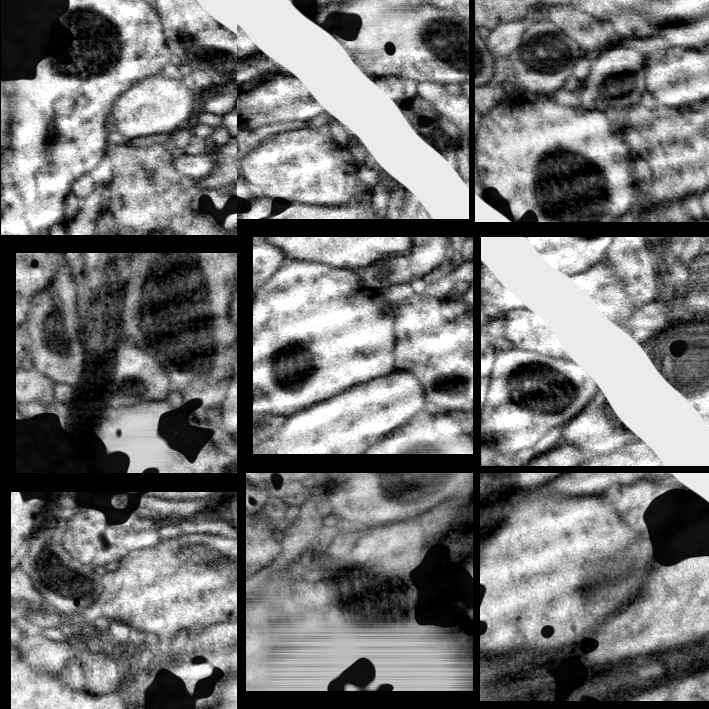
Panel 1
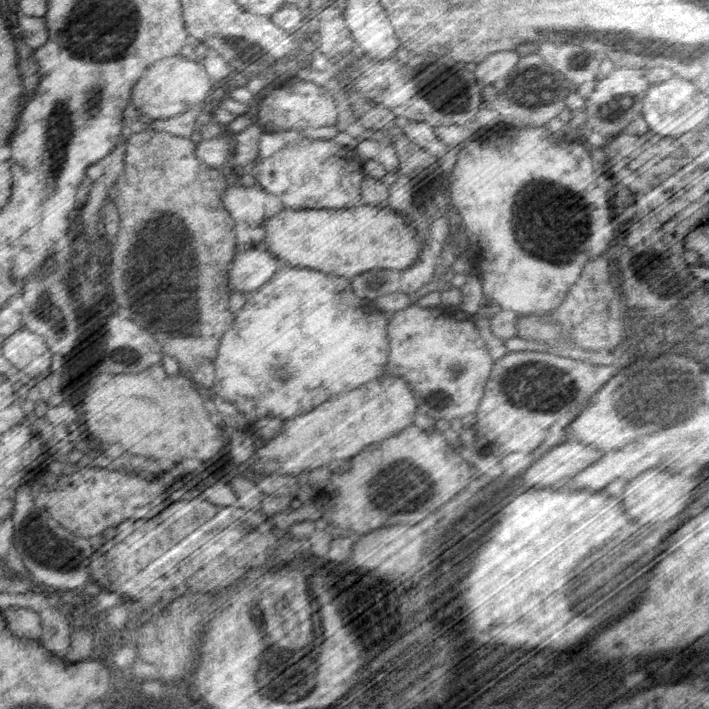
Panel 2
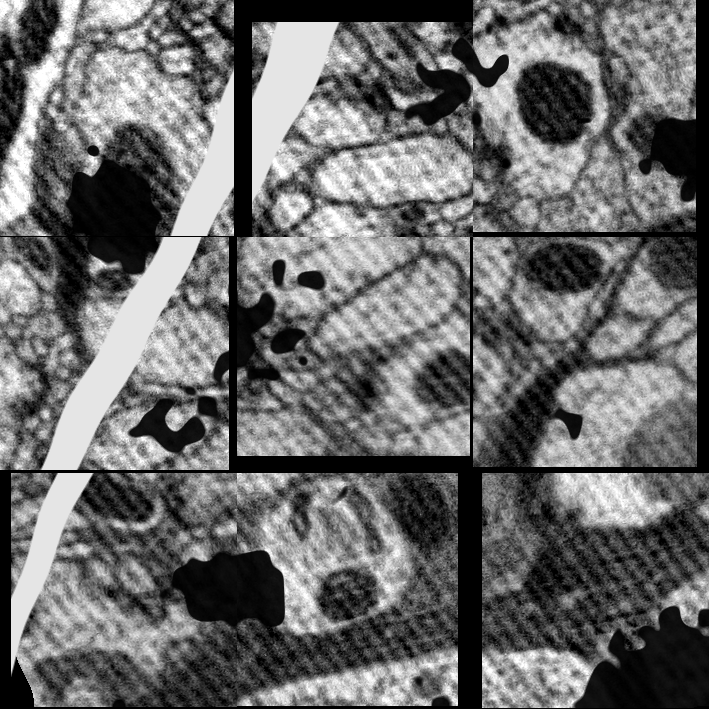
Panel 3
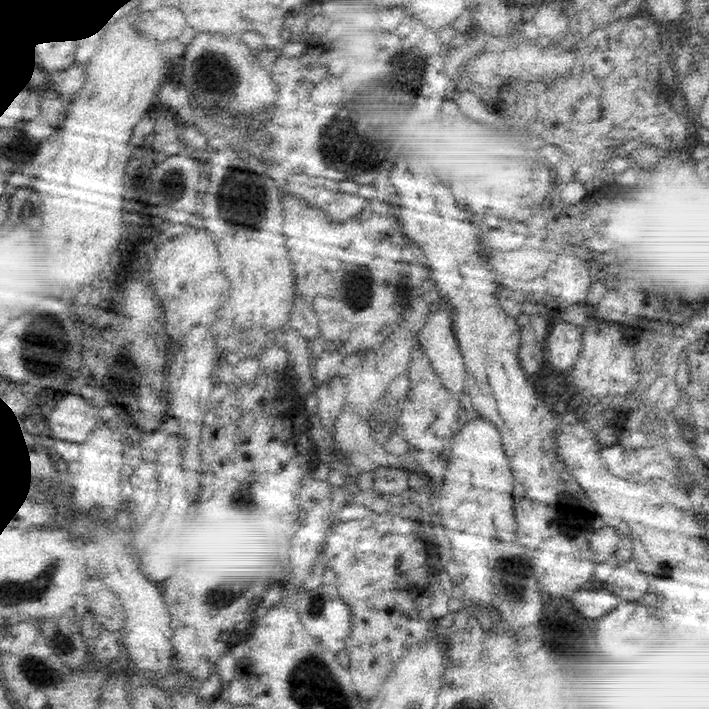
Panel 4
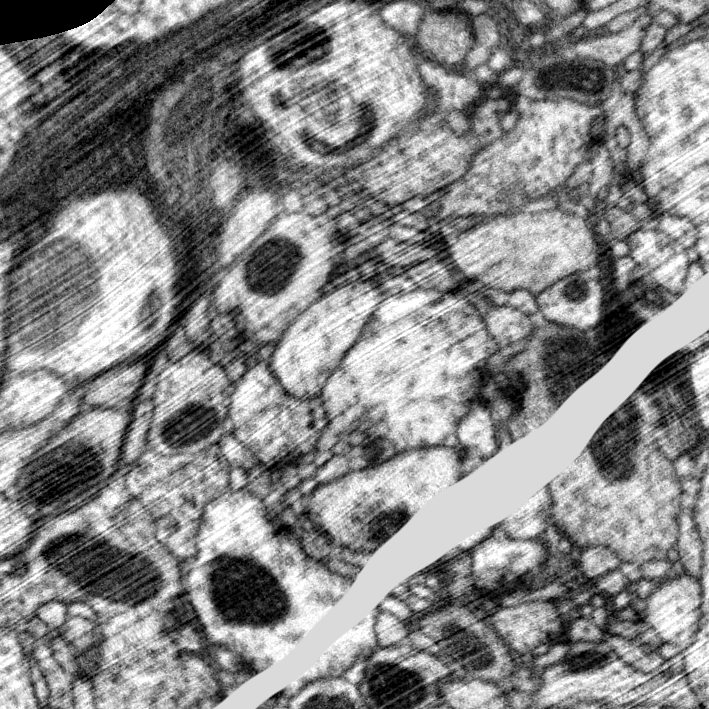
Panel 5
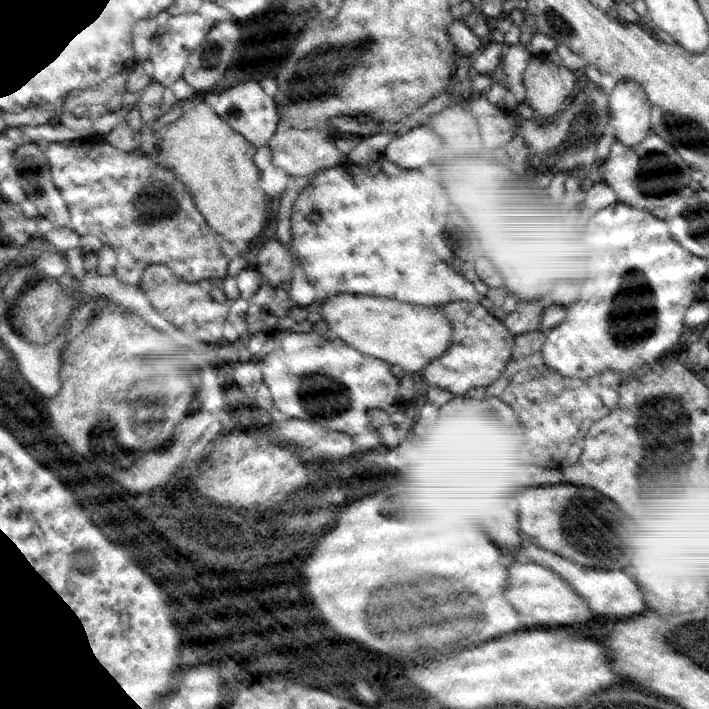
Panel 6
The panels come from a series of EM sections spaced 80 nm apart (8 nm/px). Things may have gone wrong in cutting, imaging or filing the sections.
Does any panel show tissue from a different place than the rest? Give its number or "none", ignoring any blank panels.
4

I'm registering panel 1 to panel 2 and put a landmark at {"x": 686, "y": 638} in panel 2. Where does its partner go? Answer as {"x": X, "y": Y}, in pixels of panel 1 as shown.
{"x": 702, "y": 625}

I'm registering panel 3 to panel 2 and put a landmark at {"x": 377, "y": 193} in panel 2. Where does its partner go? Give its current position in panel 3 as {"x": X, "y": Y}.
{"x": 412, "y": 129}

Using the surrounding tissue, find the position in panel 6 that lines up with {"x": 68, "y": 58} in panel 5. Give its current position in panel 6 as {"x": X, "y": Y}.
{"x": 199, "y": 665}

